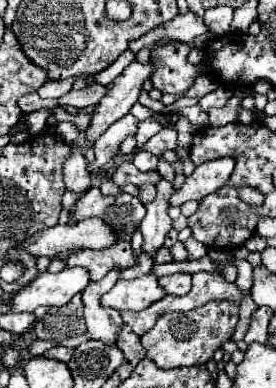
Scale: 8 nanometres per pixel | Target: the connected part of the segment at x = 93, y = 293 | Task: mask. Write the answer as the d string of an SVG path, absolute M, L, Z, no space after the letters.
M110 271L110 275L106 275L104 279L100 279L96 283L90 283L82 293L86 335L90 339L102 341L106 345L116 345L118 331L124 325L118 311L102 309L102 305L100 305L100 297L114 287L118 277L120 277L120 271Z

